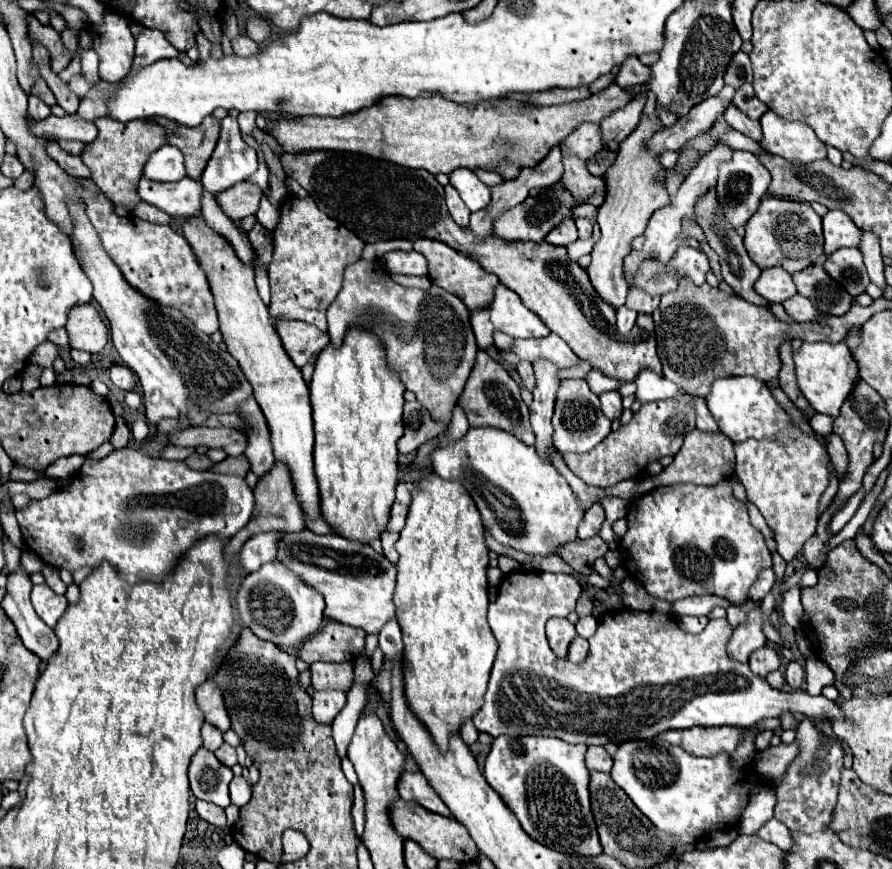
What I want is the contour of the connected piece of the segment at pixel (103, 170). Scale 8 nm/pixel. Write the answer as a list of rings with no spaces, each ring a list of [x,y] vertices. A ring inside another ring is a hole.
[[[109,117],[97,119],[95,125],[99,129],[99,135],[85,147],[85,151],[81,153],[81,161],[89,167],[93,183],[105,193],[105,197],[109,197],[109,201],[135,211],[135,207],[141,203],[137,185],[143,175],[143,165],[153,151],[165,145],[165,129],[151,121],[119,123]]]

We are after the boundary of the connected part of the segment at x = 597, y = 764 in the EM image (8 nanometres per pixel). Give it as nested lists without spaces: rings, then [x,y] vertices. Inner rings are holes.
[[[589,747],[587,749],[587,757],[585,757],[587,769],[595,769],[595,771],[605,771],[609,773],[613,767],[613,759],[611,755],[605,751],[605,747]]]

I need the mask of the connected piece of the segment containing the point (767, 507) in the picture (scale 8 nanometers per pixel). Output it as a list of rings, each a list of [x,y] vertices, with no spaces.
[[[785,425],[785,429],[781,429],[781,433],[777,433],[777,437],[773,437],[773,439],[765,439],[765,441],[749,439],[743,443],[735,443],[735,455],[737,455],[735,475],[747,489],[747,499],[753,505],[757,505],[757,509],[765,517],[769,529],[773,531],[773,537],[777,541],[777,553],[787,563],[793,561],[795,555],[803,549],[805,541],[809,537],[813,537],[813,533],[817,531],[819,499],[825,493],[825,489],[829,487],[829,471],[827,471],[829,455],[825,451],[825,447],[821,445],[821,441],[817,437],[811,437],[801,427]]]

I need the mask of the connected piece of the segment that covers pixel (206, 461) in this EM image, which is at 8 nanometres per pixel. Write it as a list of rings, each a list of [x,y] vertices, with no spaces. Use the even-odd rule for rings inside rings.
[[[191,455],[189,459],[185,459],[185,463],[197,471],[207,471],[213,467],[213,461],[207,455]]]

